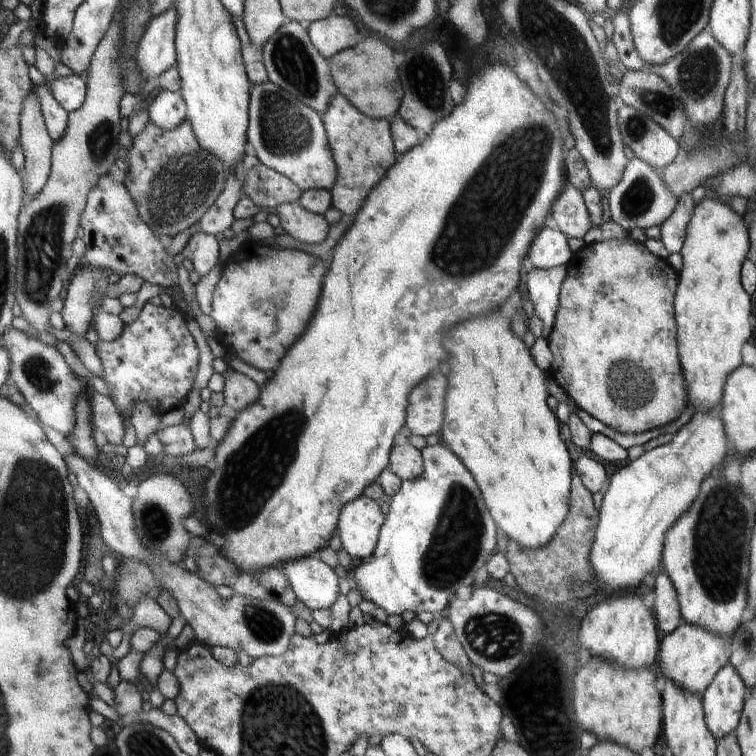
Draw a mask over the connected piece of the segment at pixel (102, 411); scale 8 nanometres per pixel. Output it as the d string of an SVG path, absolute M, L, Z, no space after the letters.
M94 392L94 406L92 406L93 430L100 430L108 443L118 446L124 440L124 425L119 410L114 401L106 395Z

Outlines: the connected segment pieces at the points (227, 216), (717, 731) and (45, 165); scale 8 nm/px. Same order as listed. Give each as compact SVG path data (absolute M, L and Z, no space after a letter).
M232 168L231 173L228 174L227 188L224 189L223 193L219 194L215 204L198 221L199 232L206 232L206 234L216 236L216 234L224 232L226 228L231 228L232 222L235 220L232 211L242 197L242 184L238 182L235 169Z
M730 663L719 670L715 680L704 691L701 698L704 722L716 740L735 735L748 693L743 678Z
M38 87L26 98L22 114L21 144L26 158L24 190L28 196L38 196L49 183L53 169L55 140L50 134Z

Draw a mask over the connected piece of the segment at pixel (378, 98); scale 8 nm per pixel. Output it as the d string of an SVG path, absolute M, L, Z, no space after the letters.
M365 37L356 46L335 54L329 60L332 82L338 93L346 96L368 118L395 118L400 108L404 92L392 54L394 52L388 44L380 42L378 38Z

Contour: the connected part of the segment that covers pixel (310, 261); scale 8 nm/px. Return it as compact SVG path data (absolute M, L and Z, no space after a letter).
M251 240L246 244L243 244L236 252L232 253L223 264L222 274L212 295L212 311L210 313L210 317L216 323L216 333L220 342L231 352L234 352L234 354L236 354L240 360L245 362L245 364L258 368L258 370L262 370L265 373L276 372L276 370L278 370L278 366L280 366L280 361L284 358L284 354L288 354L288 350L290 350L292 342L294 342L296 338L300 338L300 336L302 336L302 332L306 330L306 324L308 324L310 316L312 316L312 314L314 314L314 310L316 310L318 298L320 298L320 290L322 290L320 280L324 278L326 270L330 270L330 266L326 266L326 263L327 262L324 262L324 260L320 260L320 258L316 258L316 256L312 256L312 254L308 254L302 249L276 249L266 244L260 244L256 240Z

